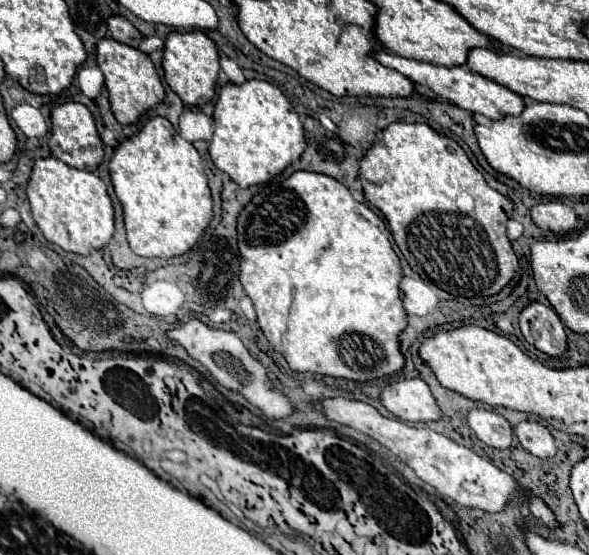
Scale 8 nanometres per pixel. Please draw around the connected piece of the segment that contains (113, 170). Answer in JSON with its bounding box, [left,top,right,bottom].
[109,116,213,258]

